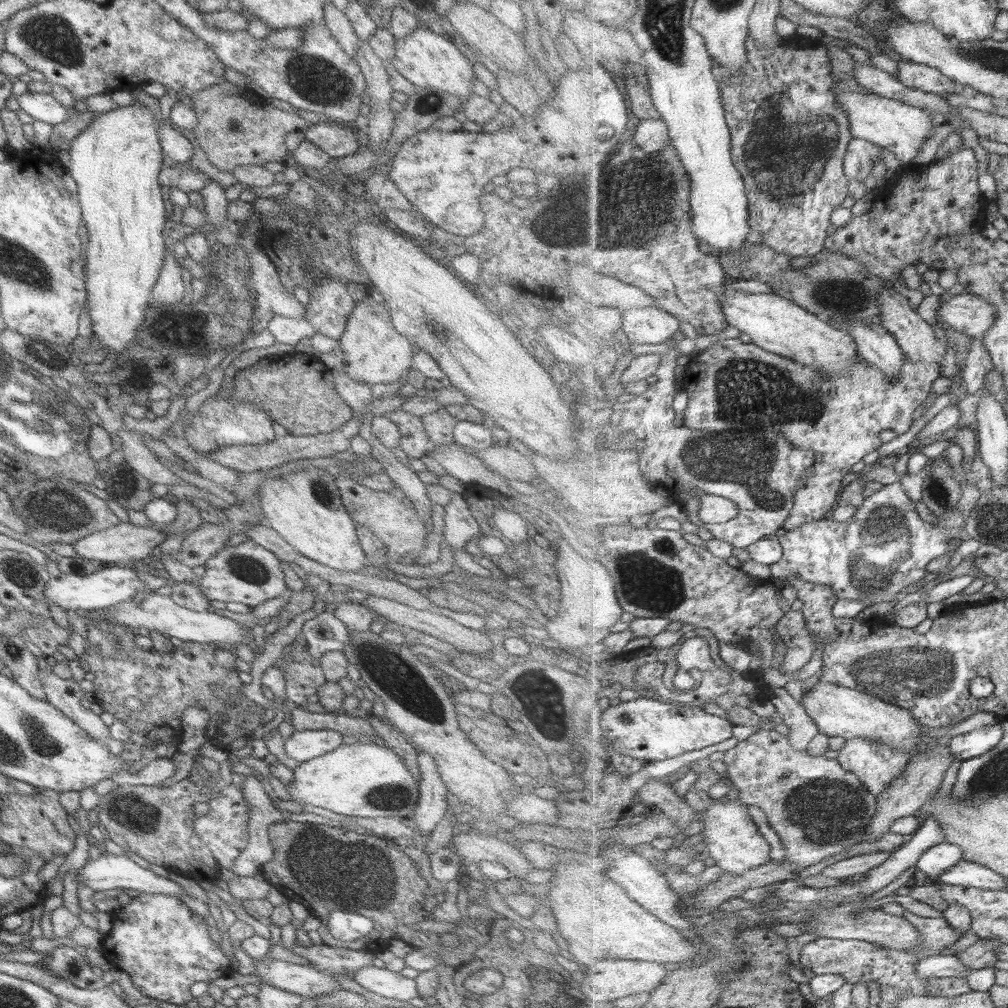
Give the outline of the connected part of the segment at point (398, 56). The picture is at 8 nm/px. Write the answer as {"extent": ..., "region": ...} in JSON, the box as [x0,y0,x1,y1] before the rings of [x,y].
{"extent":[389,28,476,102],"region":[[[416,28],[407,36],[395,38],[394,53],[389,66],[416,88],[442,91],[454,95],[461,102],[472,94],[471,83],[476,79],[473,75],[472,63],[457,49],[456,45],[429,29]]]}

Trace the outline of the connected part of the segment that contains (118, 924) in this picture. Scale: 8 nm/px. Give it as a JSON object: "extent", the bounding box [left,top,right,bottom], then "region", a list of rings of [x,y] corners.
{"extent":[100,893,230,1006],"region":[[[140,893],[124,908],[119,907],[109,915],[112,927],[103,938],[100,952],[112,966],[127,974],[131,984],[144,996],[177,1006],[190,1004],[192,997],[189,995],[189,986],[193,982],[211,982],[214,978],[230,974],[228,958],[207,935],[207,924],[175,897],[161,893]]]}

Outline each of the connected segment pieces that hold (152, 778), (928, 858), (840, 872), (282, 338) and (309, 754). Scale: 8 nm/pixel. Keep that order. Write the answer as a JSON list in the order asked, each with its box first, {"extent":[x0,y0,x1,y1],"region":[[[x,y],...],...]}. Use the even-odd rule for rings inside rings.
[{"extent":[110,758,175,786],"region":[[[156,758],[147,762],[147,765],[139,773],[130,774],[123,769],[113,772],[110,780],[117,786],[157,786],[166,778],[171,778],[175,772],[175,766],[171,759]]]},{"extent":[916,842,963,880],"region":[[[945,842],[926,850],[916,867],[927,875],[929,880],[935,880],[941,873],[951,870],[951,867],[959,864],[963,859],[963,848]]]},{"extent":[821,851,892,881],"region":[[[885,851],[855,855],[854,857],[849,857],[848,859],[843,859],[842,861],[829,865],[821,871],[821,875],[837,881],[856,879],[865,875],[869,870],[887,862],[891,855],[892,853]]]},{"extent":[266,315,315,347],"region":[[[274,315],[266,328],[274,338],[275,343],[295,347],[302,339],[315,334],[313,326],[303,319],[291,319]]]},{"extent":[283,730,341,763],"region":[[[294,730],[284,740],[283,748],[289,758],[301,763],[341,746],[341,737],[334,730]]]}]

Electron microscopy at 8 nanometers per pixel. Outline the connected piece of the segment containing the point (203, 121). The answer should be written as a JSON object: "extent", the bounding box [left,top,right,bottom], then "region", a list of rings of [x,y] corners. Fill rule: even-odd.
{"extent":[189,80,309,173],"region":[[[226,80],[191,95],[189,99],[193,103],[192,109],[197,117],[197,124],[192,130],[193,136],[211,166],[215,166],[219,172],[231,173],[236,166],[247,164],[261,166],[265,162],[284,161],[285,155],[289,153],[283,142],[285,134],[302,132],[309,126],[309,122],[303,120],[297,113],[290,114],[279,110],[247,87],[235,86]]]}

